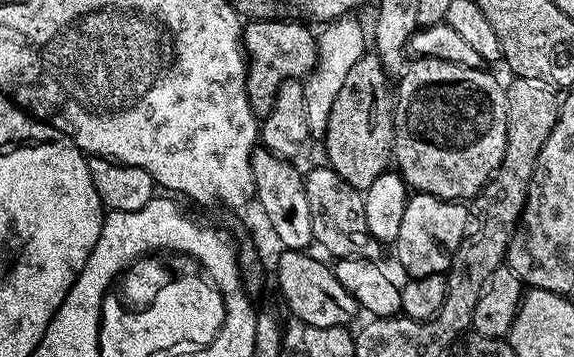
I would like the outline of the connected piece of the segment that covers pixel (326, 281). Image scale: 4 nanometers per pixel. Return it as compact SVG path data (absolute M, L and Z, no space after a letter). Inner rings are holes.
M283 249L280 254L279 262L275 265L279 293L299 323L313 327L350 326L355 313L357 314L357 306L353 295L349 295L349 291L345 291L345 287L337 283L334 268L315 257L310 257L312 254L307 251Z

